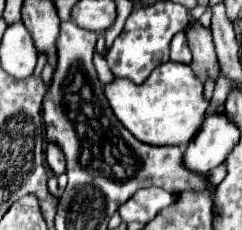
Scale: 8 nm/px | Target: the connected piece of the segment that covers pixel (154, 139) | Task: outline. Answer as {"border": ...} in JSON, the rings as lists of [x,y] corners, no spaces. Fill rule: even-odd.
{"border":[[[165,62],[143,84],[115,78],[105,86],[105,96],[117,120],[141,142],[151,146],[185,146],[207,118],[209,100],[203,96],[203,82],[193,74],[191,66]]]}

